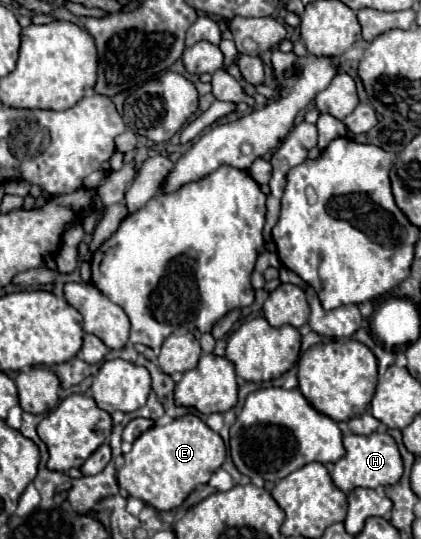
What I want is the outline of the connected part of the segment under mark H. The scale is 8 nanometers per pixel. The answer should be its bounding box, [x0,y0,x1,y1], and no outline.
[330,431,402,493]

